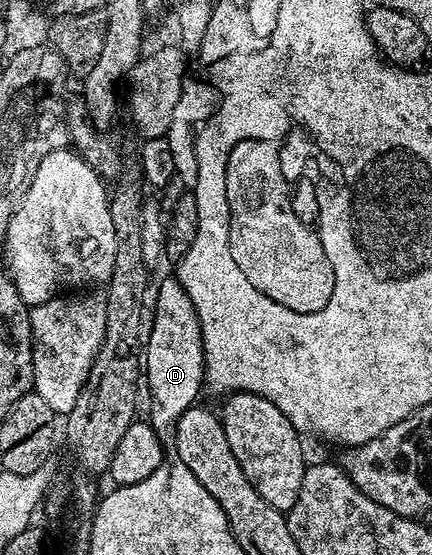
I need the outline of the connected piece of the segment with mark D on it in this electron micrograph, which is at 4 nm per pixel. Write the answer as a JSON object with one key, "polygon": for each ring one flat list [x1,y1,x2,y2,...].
{"polygon":[[169,276,157,284,154,317,150,319,144,345,144,381,152,401,147,414,149,425,154,428,162,443,166,465,182,465,177,453,178,419,195,406,196,397,204,387,204,341,200,320,189,295,182,288,179,278]]}

